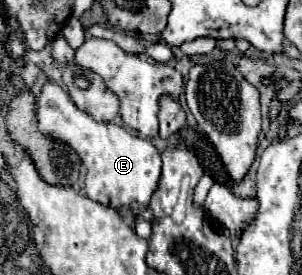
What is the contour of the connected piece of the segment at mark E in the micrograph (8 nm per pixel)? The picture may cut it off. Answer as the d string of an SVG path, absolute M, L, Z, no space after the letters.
M48 79L42 87L42 93L38 97L38 109L36 109L36 119L38 119L38 131L44 133L46 137L70 145L86 165L86 177L84 177L84 189L88 189L88 197L116 209L118 205L128 205L134 209L134 215L140 215L140 209L148 205L148 199L152 197L152 191L156 191L156 183L160 179L160 153L152 145L150 139L142 139L138 135L132 135L126 131L122 125L114 123L98 123L94 121L88 113L80 111L70 95L52 79Z

